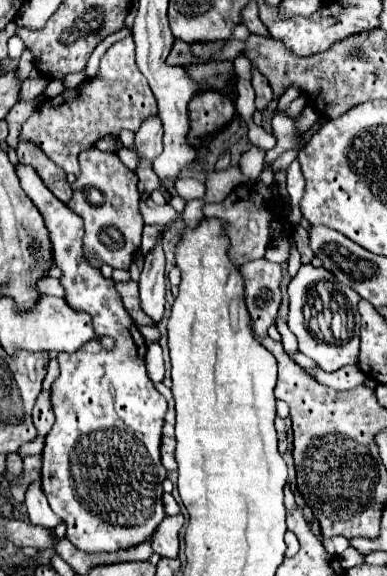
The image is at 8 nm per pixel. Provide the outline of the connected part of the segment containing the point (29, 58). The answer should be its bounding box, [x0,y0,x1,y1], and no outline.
[19,49,35,77]

